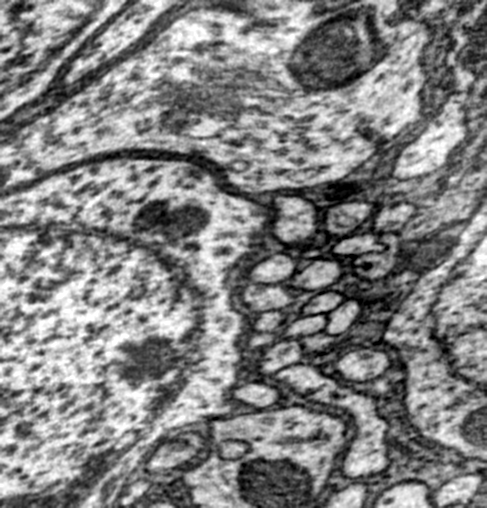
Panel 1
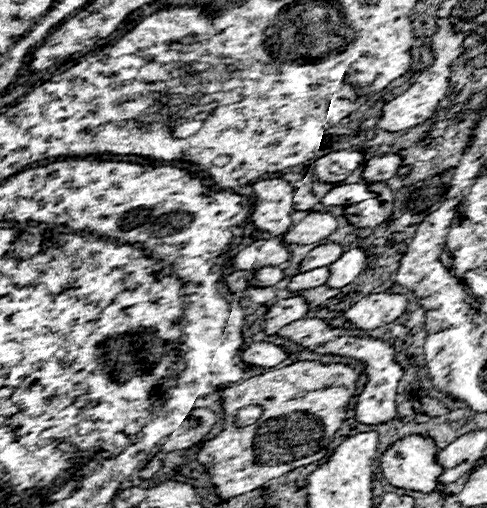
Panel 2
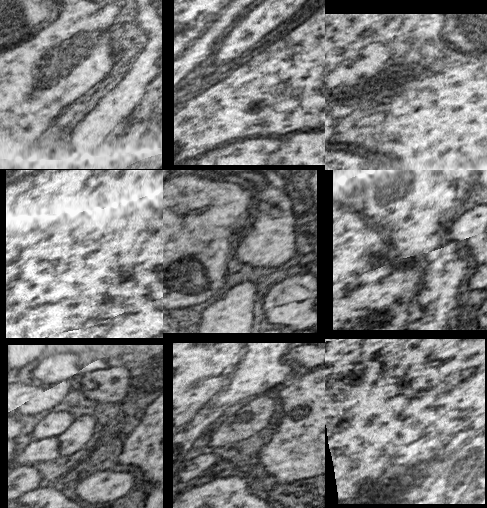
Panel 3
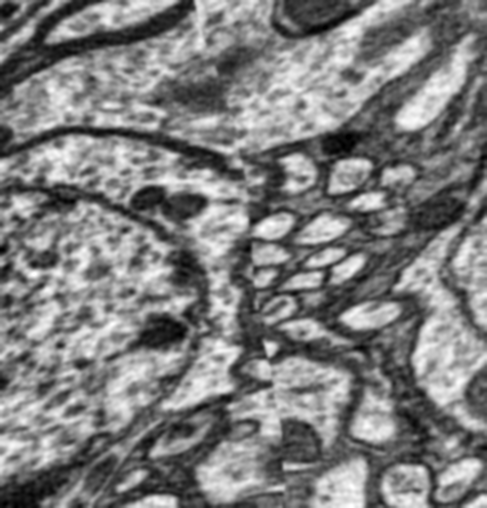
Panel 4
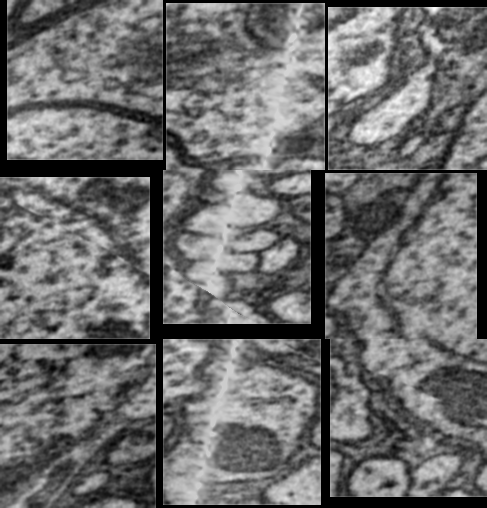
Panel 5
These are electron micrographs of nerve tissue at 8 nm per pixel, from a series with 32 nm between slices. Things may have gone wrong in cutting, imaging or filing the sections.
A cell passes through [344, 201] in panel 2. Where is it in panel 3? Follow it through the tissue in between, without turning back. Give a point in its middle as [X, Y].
[60, 367]

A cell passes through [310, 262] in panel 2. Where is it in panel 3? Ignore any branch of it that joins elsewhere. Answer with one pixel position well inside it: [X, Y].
[54, 424]

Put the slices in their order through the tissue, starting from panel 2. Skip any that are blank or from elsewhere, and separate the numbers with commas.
2, 1, 5, 4, 3

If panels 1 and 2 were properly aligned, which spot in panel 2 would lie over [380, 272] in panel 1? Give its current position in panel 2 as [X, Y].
[380, 218]

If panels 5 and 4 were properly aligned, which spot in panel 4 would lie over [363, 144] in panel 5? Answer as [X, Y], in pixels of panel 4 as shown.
[403, 135]

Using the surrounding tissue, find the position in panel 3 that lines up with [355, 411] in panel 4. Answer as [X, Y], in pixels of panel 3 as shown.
[244, 233]

